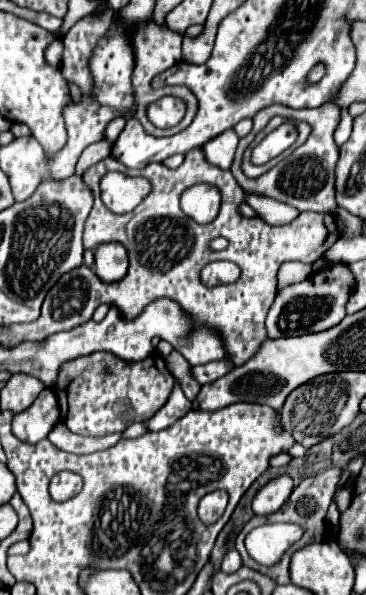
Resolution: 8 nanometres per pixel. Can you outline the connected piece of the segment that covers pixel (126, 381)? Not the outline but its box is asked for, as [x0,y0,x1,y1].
[53,352,175,436]

